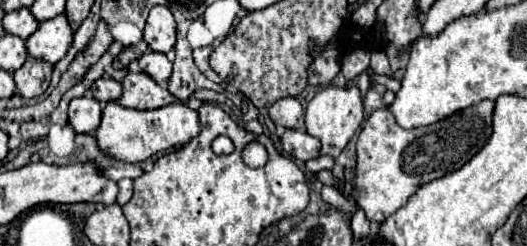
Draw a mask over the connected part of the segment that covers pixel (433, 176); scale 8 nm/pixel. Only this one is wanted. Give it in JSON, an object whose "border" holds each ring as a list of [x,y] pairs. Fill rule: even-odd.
{"border":[[[483,100],[437,124],[403,130],[397,126],[389,108],[375,110],[357,138],[355,186],[351,190],[353,200],[365,212],[367,220],[371,224],[381,224],[387,216],[397,212],[421,184],[437,180],[467,164],[471,160],[471,148],[475,156],[491,136],[491,116],[493,102]]]}

